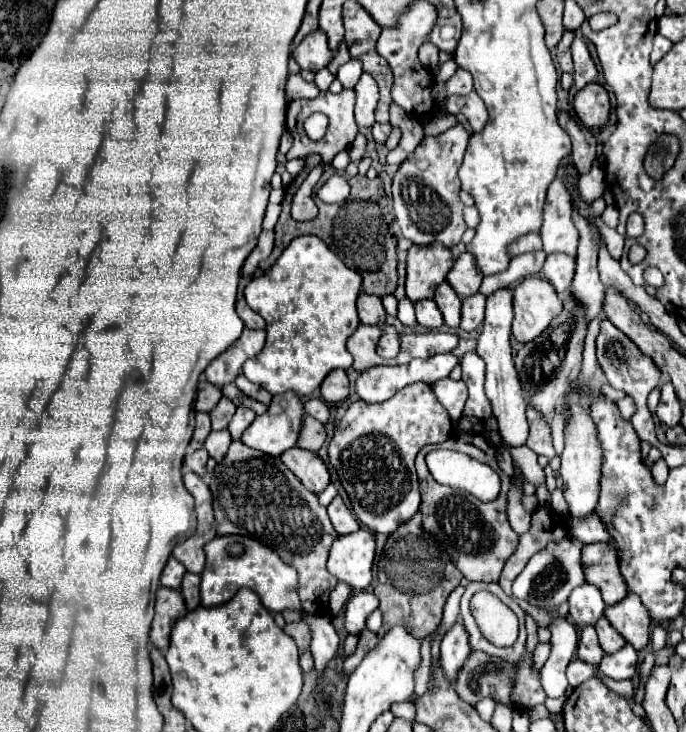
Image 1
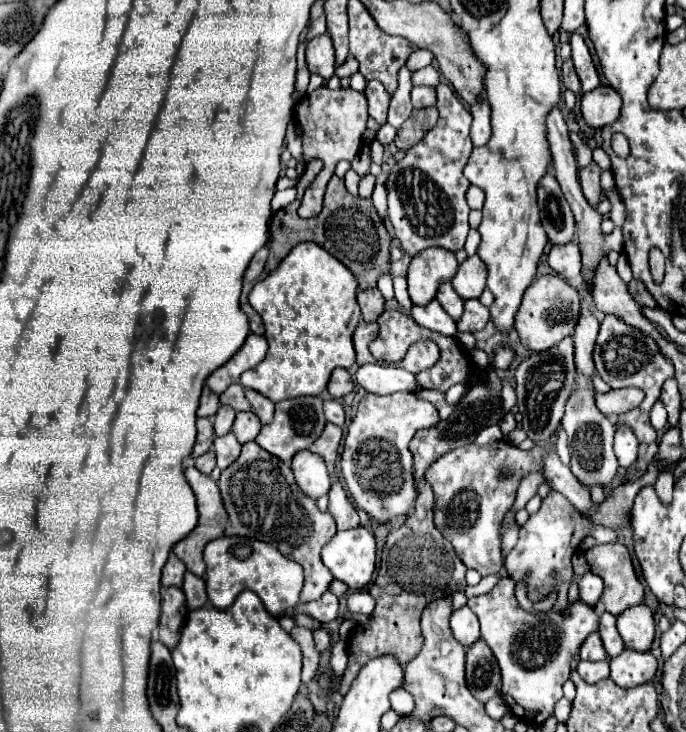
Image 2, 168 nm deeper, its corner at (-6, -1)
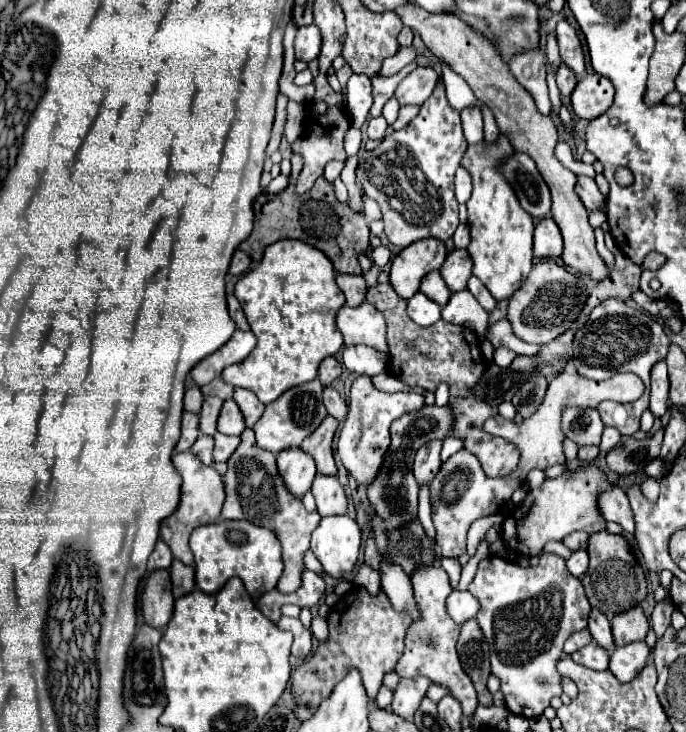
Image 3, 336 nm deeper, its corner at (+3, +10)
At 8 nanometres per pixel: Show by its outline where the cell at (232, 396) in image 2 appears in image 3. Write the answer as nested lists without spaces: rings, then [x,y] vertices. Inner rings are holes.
[[[217,377],[215,381],[211,381],[211,383],[203,385],[203,387],[201,387],[201,391],[203,391],[205,395],[215,395],[215,397],[221,397],[223,401],[233,397],[233,387],[231,387],[231,385],[227,385],[221,377]]]

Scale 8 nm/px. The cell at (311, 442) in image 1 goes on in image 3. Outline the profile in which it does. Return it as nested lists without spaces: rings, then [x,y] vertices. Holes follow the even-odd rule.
[[[327,415],[323,419],[323,425],[319,425],[319,429],[315,429],[315,433],[311,433],[311,437],[307,437],[307,441],[303,441],[301,445],[301,449],[315,459],[317,471],[321,475],[337,475],[337,465],[335,465],[333,451],[331,451],[337,425],[339,425],[337,419],[331,419]]]

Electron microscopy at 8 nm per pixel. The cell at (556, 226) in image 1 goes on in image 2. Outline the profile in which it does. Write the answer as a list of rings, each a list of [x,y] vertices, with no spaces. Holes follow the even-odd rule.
[[[546,172],[538,182],[538,208],[542,226],[552,244],[566,244],[576,234],[576,222],[564,194],[560,192],[558,180],[552,172]]]

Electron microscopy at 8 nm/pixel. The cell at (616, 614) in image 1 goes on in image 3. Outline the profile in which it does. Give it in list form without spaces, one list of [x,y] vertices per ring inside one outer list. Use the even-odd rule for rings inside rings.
[[[639,605],[635,609],[629,609],[627,613],[617,613],[613,617],[611,625],[613,625],[615,645],[627,645],[633,641],[643,641],[647,631],[649,631],[647,617]]]

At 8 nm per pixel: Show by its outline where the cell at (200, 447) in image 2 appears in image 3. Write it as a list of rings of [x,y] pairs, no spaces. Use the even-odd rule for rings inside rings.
[[[183,413],[183,427],[181,427],[181,439],[177,443],[177,451],[189,451],[191,445],[199,437],[199,417],[195,413]]]

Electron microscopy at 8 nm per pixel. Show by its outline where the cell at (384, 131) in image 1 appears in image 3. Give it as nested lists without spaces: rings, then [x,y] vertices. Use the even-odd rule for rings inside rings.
[[[375,117],[369,121],[369,127],[367,127],[369,139],[383,139],[385,131],[387,131],[387,123],[383,117]]]

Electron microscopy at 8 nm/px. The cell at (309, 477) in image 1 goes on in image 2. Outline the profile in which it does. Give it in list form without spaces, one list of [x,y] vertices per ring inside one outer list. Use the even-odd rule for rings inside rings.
[[[310,450],[298,452],[292,458],[292,472],[300,490],[312,500],[318,500],[320,496],[328,494],[332,486],[324,460],[320,460],[320,456],[312,454]]]

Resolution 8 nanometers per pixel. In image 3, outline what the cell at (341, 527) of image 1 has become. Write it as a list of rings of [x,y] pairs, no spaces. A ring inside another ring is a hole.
[[[317,475],[311,487],[321,517],[327,515],[345,515],[347,513],[347,495],[337,481],[337,477]]]

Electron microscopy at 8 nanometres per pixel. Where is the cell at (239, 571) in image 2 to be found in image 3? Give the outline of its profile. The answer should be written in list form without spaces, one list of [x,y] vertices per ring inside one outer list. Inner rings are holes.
[[[219,521],[213,525],[203,525],[191,533],[189,545],[195,555],[195,583],[203,593],[217,593],[227,579],[233,577],[235,569],[235,575],[243,581],[247,593],[253,599],[259,599],[263,593],[275,589],[279,577],[283,575],[279,539],[269,529],[247,521]]]

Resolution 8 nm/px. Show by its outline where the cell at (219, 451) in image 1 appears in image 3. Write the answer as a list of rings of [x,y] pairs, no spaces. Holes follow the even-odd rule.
[[[215,433],[215,449],[213,449],[213,461],[227,461],[229,455],[237,449],[239,445],[239,437],[231,437],[231,435],[223,435],[223,433]]]

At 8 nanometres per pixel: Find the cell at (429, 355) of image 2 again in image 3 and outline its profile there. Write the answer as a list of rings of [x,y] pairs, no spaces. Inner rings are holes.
[[[369,303],[361,307],[343,305],[337,313],[337,327],[343,333],[345,345],[369,345],[383,353],[389,351],[385,343],[385,319]]]

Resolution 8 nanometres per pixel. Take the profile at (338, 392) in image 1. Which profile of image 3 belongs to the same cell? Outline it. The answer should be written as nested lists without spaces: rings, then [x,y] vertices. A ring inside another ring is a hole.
[[[325,357],[319,365],[319,381],[327,387],[331,385],[335,379],[341,377],[341,363],[337,357]]]

